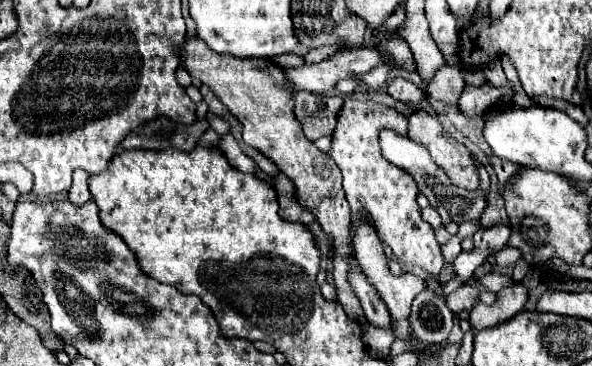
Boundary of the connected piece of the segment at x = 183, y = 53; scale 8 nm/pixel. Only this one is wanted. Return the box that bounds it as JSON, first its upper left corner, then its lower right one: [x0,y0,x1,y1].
[180,36,364,320]

